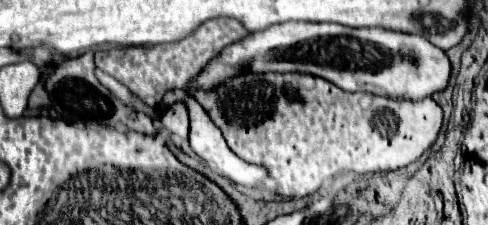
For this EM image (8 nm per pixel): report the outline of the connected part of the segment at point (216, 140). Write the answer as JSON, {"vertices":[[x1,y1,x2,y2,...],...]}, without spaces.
{"vertices":[[172,90,164,96,162,104,164,106,172,106,176,102,182,102,186,108,188,108,188,118,189,118,189,143,192,146,192,150,196,152,196,156,200,156,204,162,212,164,222,176,230,178,234,184,238,186,258,186,264,178,266,178,266,170,262,166,252,166,252,164,246,164,244,160,240,160,226,144,222,132,212,124,212,120,208,120,208,114,204,112,204,108,192,98,188,96,184,90]]}

